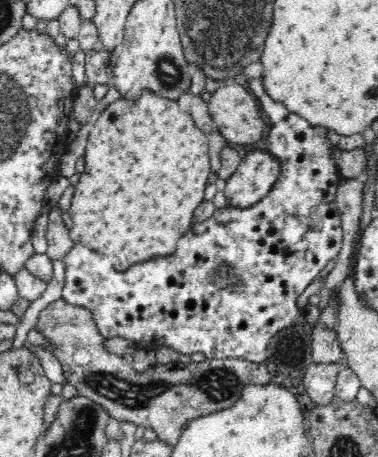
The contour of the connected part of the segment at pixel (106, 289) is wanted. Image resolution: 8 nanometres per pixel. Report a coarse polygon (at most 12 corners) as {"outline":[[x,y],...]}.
{"outline":[[254,95],[281,172],[175,250],[75,244],[106,339],[264,362],[342,249],[329,129]]}

